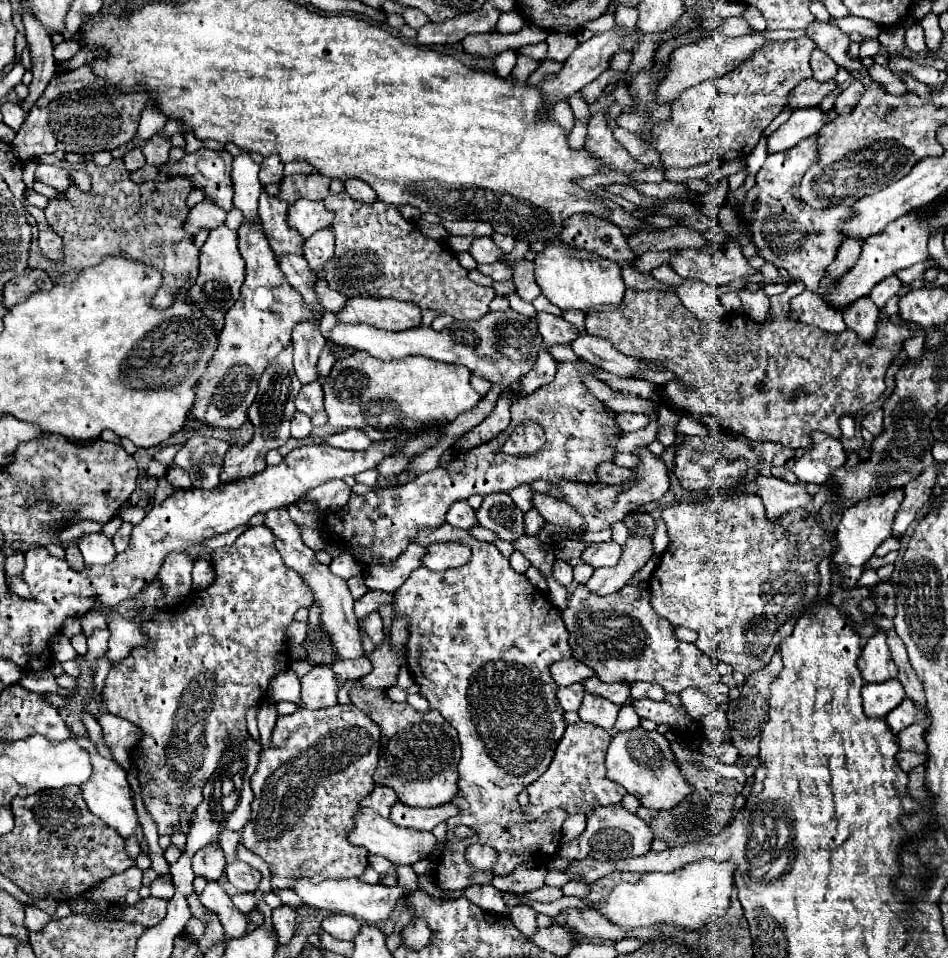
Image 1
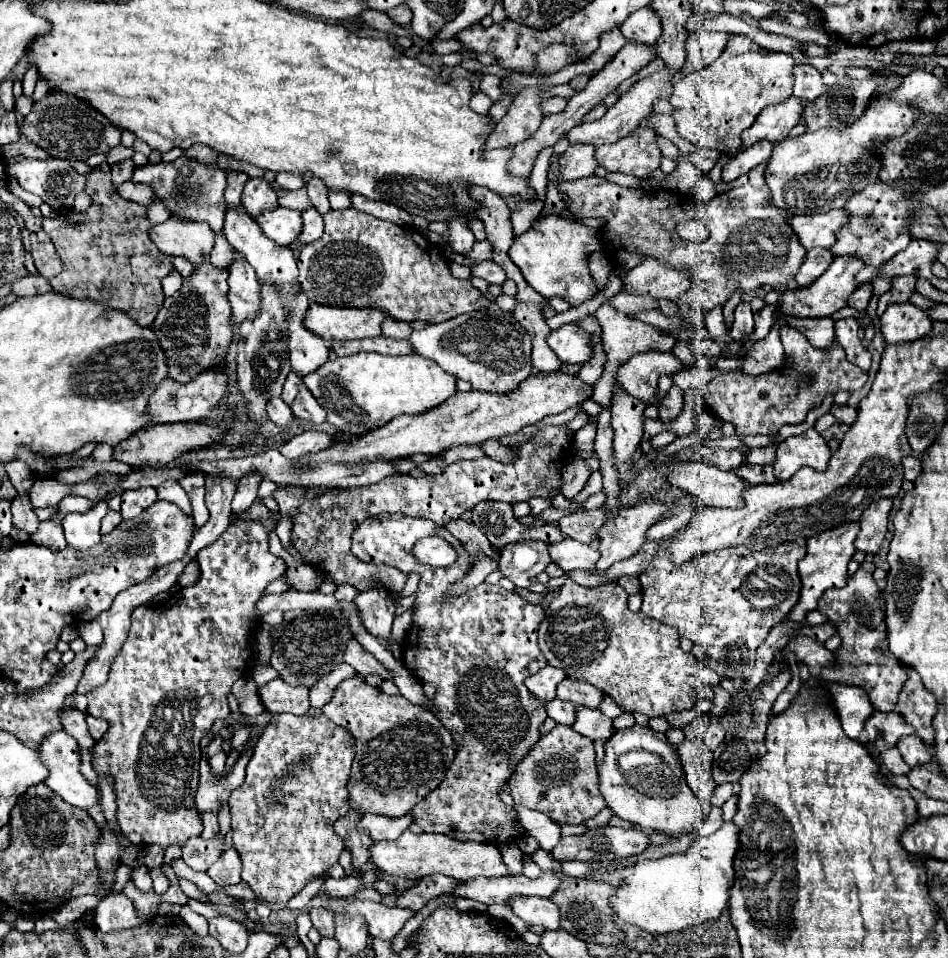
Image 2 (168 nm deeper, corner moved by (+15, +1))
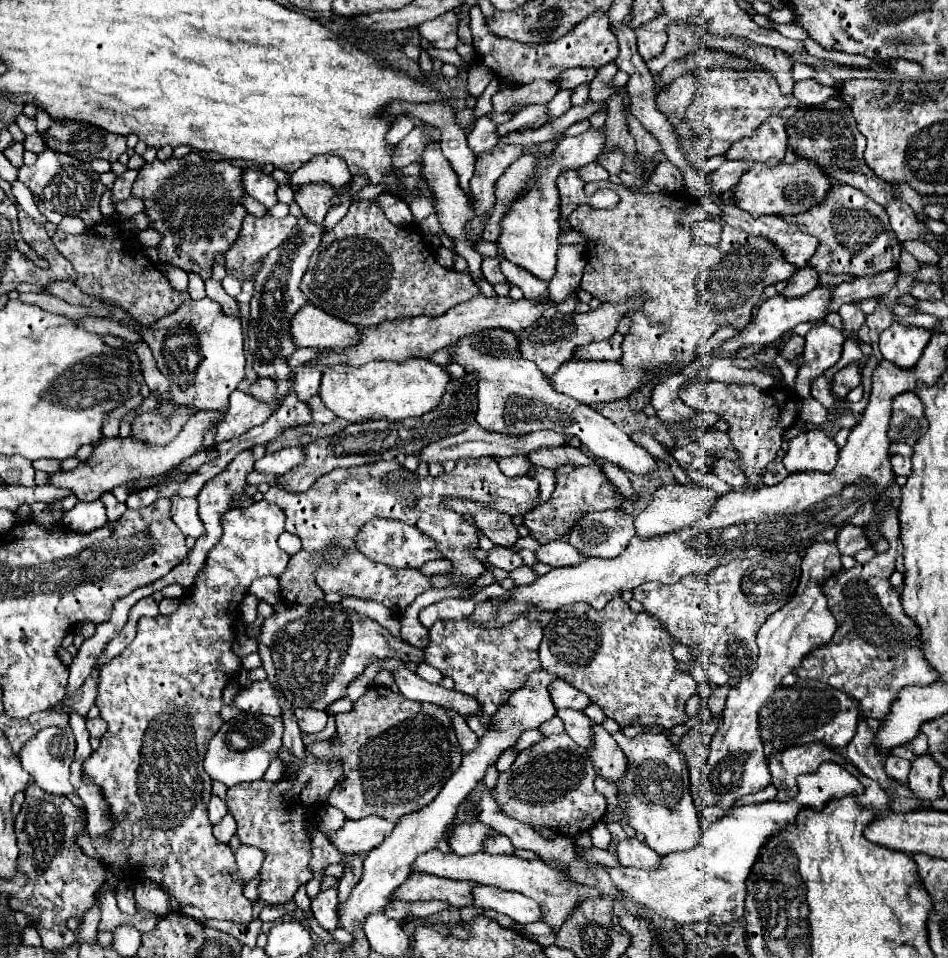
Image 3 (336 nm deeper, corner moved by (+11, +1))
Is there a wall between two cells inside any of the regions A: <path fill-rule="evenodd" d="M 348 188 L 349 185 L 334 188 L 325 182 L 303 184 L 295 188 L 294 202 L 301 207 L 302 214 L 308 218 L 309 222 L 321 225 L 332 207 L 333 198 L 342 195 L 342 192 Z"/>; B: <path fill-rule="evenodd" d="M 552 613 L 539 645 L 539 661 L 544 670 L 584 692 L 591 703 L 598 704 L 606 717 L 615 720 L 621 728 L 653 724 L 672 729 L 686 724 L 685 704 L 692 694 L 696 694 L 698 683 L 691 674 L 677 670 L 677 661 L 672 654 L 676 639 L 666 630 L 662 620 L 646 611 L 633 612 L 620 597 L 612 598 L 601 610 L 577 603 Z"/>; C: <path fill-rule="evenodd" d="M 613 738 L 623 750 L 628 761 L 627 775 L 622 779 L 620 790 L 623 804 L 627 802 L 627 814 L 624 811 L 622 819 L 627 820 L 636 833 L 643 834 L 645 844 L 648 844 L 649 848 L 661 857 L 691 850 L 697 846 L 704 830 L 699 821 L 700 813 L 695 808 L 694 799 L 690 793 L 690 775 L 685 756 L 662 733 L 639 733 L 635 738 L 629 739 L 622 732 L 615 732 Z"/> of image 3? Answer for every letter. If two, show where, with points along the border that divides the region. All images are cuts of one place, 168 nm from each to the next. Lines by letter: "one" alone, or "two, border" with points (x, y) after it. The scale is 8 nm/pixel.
A: one
B: one
C: one

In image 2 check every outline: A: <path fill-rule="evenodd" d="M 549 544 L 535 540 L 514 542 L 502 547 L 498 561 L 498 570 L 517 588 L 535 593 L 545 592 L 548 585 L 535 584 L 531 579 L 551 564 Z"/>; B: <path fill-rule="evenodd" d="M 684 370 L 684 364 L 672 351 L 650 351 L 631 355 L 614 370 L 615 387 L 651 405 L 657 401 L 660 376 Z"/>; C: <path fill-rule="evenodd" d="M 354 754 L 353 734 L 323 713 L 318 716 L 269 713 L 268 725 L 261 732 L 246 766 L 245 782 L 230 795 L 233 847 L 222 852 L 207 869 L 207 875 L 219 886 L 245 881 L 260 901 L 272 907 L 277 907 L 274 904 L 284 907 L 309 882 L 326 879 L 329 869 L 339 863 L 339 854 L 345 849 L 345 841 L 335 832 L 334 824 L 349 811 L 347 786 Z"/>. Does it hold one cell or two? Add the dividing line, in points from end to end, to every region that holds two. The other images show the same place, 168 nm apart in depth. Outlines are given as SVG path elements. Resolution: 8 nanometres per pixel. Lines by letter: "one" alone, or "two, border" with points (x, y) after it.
A: one
B: one
C: two, border (233, 846), (241, 862), (240, 876), (242, 880)

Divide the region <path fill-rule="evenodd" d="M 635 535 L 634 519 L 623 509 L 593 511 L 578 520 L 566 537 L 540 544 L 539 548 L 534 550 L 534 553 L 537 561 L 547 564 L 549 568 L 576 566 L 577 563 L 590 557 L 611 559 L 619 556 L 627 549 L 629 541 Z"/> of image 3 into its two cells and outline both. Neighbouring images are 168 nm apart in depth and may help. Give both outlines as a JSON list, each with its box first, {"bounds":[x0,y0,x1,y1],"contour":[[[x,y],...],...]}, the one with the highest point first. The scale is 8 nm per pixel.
[{"bounds":[566,509,636,558],"contour":[[[623,509],[593,511],[572,526],[566,539],[581,556],[615,558],[636,535],[634,519]]]},{"bounds":[534,537,585,568],"contour":[[[566,537],[559,540],[552,540],[546,544],[540,544],[539,548],[534,550],[538,562],[547,564],[548,567],[562,568],[566,566],[576,566],[577,563],[585,561],[573,546],[569,545]]]}]

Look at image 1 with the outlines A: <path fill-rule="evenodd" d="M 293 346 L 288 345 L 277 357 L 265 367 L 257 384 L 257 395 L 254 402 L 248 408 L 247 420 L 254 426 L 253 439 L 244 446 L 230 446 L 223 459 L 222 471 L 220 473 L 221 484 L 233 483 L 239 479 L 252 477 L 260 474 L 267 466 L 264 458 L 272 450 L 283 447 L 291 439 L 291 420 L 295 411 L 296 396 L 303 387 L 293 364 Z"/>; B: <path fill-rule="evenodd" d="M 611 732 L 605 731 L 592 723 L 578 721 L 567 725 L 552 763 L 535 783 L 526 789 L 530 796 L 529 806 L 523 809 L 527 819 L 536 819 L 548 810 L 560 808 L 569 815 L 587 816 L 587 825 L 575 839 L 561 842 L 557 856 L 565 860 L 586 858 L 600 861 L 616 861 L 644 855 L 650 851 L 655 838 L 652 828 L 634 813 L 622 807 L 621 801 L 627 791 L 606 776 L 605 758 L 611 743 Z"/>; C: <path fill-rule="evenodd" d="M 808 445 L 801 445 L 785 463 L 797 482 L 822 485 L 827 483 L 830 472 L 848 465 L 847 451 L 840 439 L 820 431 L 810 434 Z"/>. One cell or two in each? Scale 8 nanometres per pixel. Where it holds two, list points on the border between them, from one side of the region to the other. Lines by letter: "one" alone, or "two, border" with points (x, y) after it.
A: one
B: two, border (620, 804), (597, 807), (586, 815)
C: one

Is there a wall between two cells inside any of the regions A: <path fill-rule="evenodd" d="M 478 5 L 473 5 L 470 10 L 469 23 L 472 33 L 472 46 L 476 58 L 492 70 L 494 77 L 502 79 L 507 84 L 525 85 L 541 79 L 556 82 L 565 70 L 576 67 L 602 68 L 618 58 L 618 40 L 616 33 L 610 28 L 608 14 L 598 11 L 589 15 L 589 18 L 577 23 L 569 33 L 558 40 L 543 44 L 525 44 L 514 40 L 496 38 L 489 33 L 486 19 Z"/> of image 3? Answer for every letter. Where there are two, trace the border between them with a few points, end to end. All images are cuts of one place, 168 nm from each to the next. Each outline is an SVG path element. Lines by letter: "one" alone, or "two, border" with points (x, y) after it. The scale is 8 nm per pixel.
A: one

